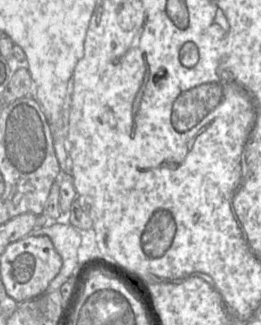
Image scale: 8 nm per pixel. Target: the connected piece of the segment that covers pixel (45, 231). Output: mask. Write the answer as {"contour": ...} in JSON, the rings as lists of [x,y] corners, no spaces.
{"contour":[[[55,223],[42,228],[34,228],[27,236],[48,236],[57,253],[62,258],[62,267],[51,281],[44,294],[59,290],[67,281],[77,263],[77,251],[81,245],[81,236],[70,224]]]}

